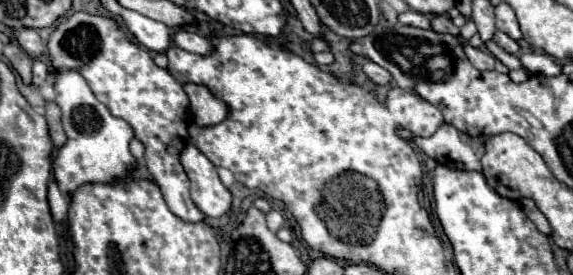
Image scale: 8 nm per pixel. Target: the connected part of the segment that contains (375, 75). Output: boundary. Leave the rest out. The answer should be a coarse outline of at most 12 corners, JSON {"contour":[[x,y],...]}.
{"contour":[[365,61],[363,73],[377,85],[387,85],[393,79],[389,71]]}

